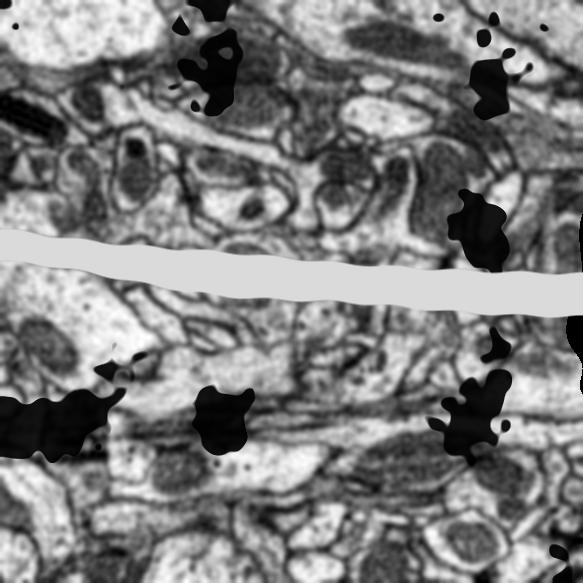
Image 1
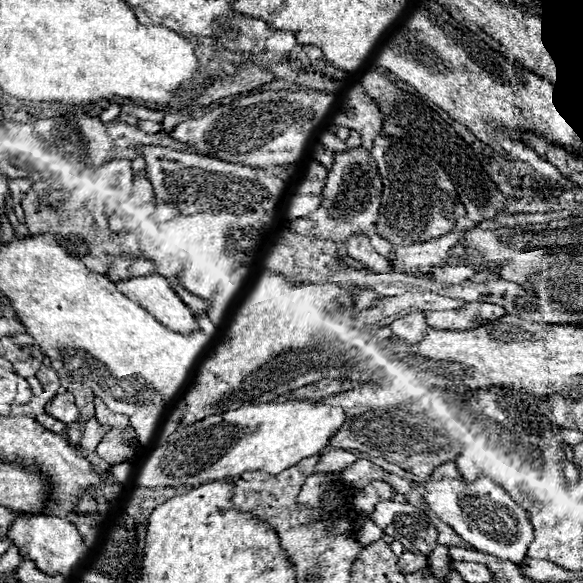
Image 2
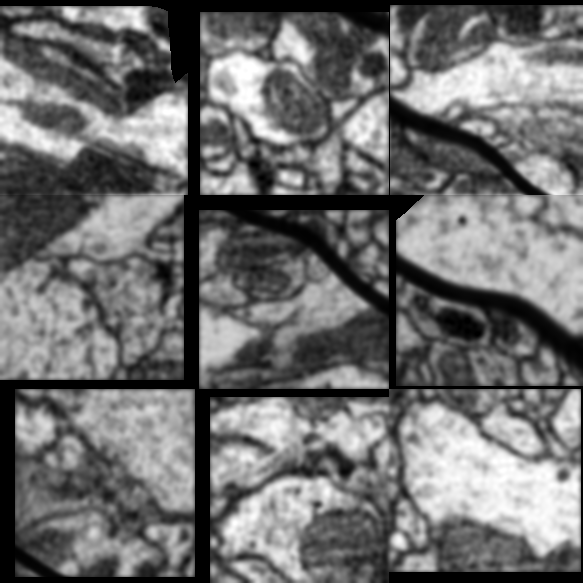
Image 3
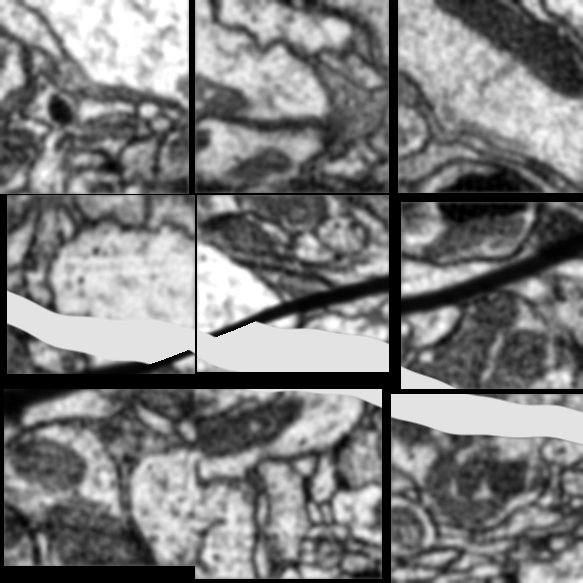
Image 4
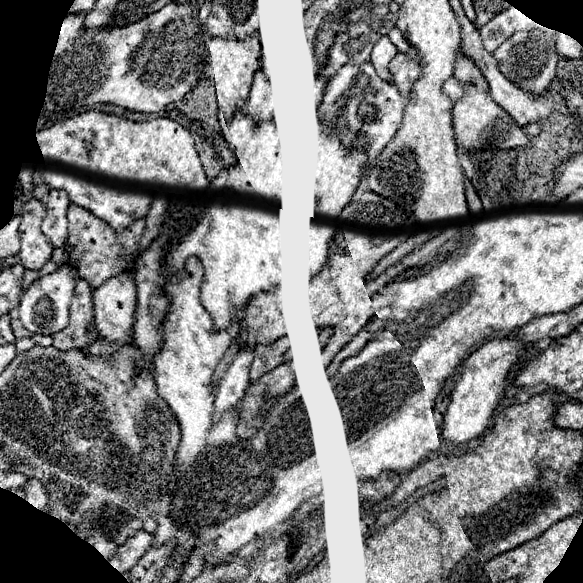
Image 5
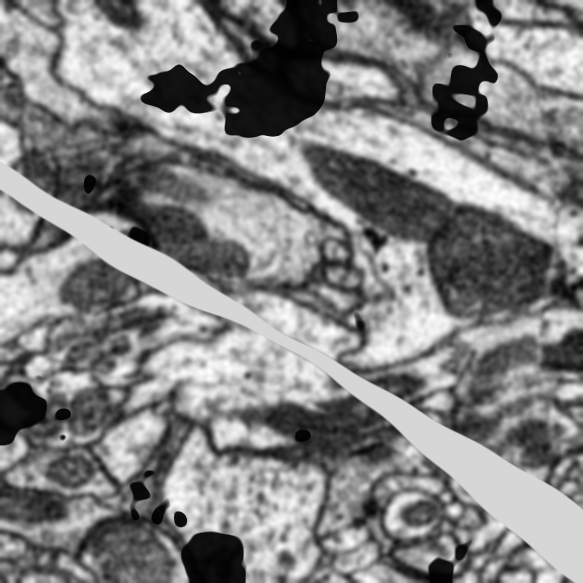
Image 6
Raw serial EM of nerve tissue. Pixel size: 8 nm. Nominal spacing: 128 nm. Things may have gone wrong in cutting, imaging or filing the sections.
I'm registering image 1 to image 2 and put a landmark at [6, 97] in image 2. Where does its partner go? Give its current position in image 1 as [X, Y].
[25, 73]

